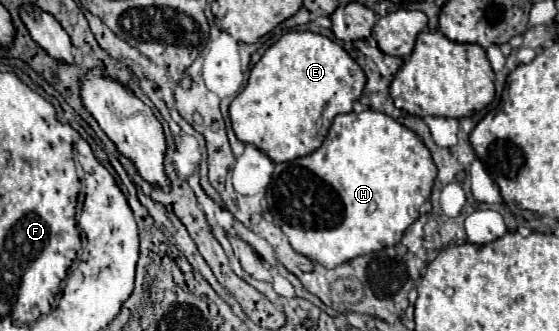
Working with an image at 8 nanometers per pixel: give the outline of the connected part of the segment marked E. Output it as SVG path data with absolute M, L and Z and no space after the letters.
M286 32L274 42L250 70L250 78L242 92L232 100L228 112L236 138L262 150L272 162L290 162L318 150L330 130L334 116L352 112L352 104L362 96L366 86L364 70L348 56L348 52L330 38L314 32Z

